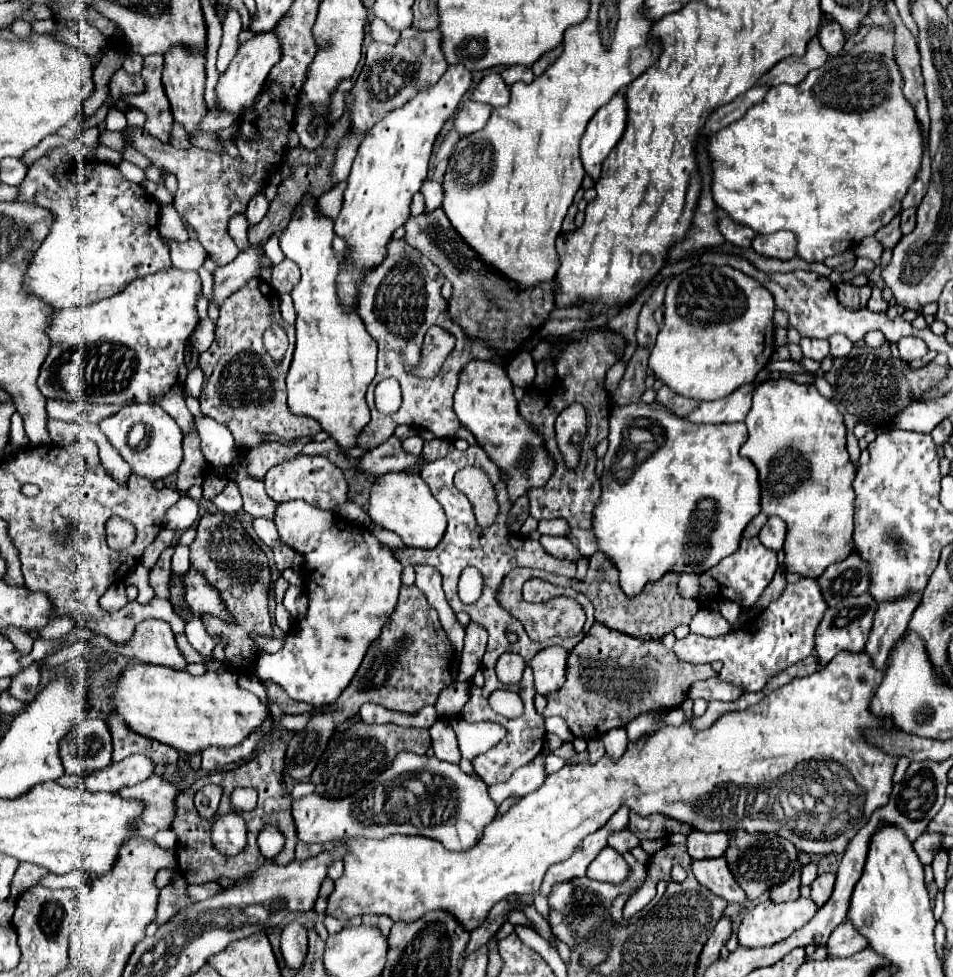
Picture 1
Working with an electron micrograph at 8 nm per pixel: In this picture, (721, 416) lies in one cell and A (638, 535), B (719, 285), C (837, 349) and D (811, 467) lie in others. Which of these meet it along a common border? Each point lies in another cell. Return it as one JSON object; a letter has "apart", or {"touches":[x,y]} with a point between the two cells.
{"A":{"touches":[713,423]},"B":{"touches":[726,395]},"C":"apart","D":{"touches":[751,403]}}

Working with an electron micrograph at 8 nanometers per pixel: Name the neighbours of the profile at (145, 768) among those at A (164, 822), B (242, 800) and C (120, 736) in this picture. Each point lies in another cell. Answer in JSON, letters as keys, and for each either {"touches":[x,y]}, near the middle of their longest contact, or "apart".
{"A":{"touches":[134,783]},"B":"apart","C":{"touches":[125,758]}}

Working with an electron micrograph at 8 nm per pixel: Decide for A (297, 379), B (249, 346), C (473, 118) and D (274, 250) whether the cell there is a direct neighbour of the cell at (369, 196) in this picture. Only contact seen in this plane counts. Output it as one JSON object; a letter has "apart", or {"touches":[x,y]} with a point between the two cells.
{"A":{"touches":[337,294]},"B":"apart","C":{"touches":[458,106]},"D":"apart"}

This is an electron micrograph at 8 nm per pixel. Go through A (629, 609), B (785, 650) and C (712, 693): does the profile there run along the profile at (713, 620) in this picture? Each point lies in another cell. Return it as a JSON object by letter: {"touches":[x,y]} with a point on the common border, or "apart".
{"A":{"touches":[695,614]},"B":{"touches":[710,636]},"C":"apart"}

